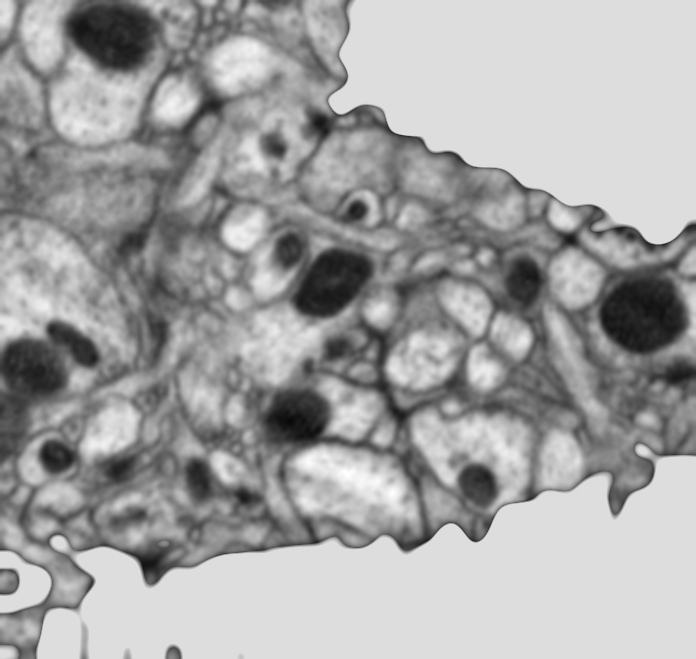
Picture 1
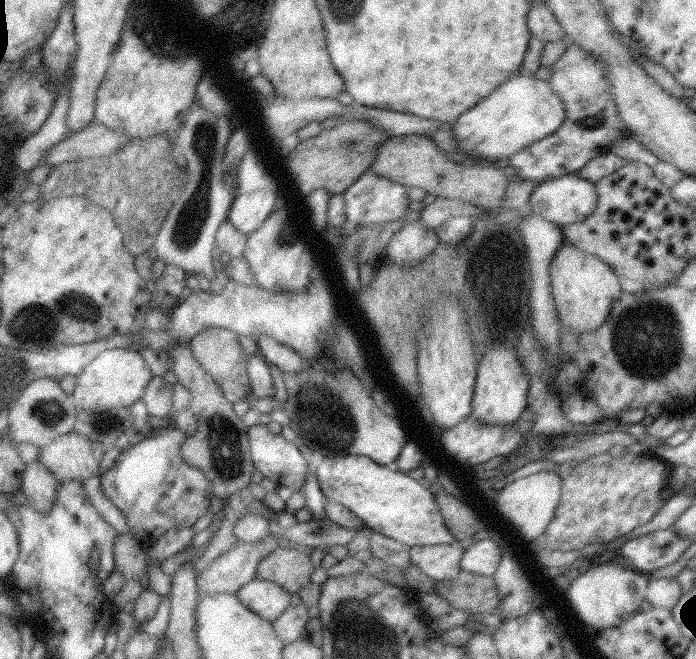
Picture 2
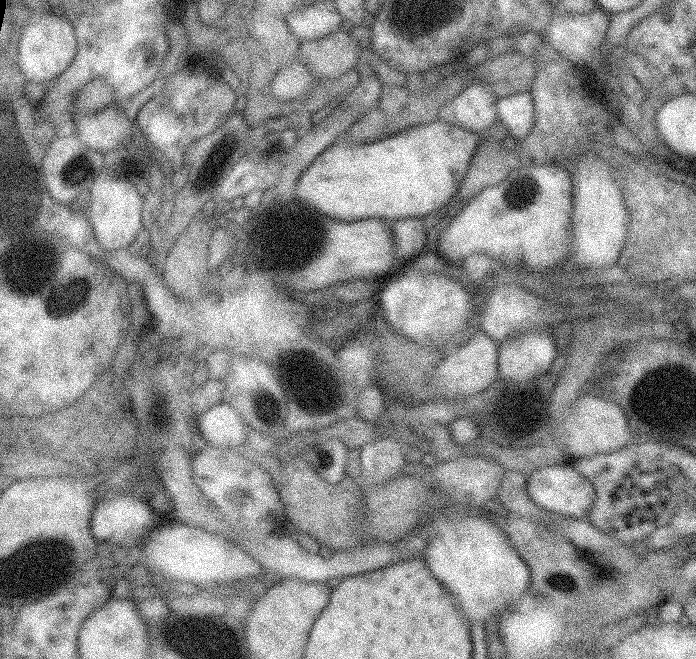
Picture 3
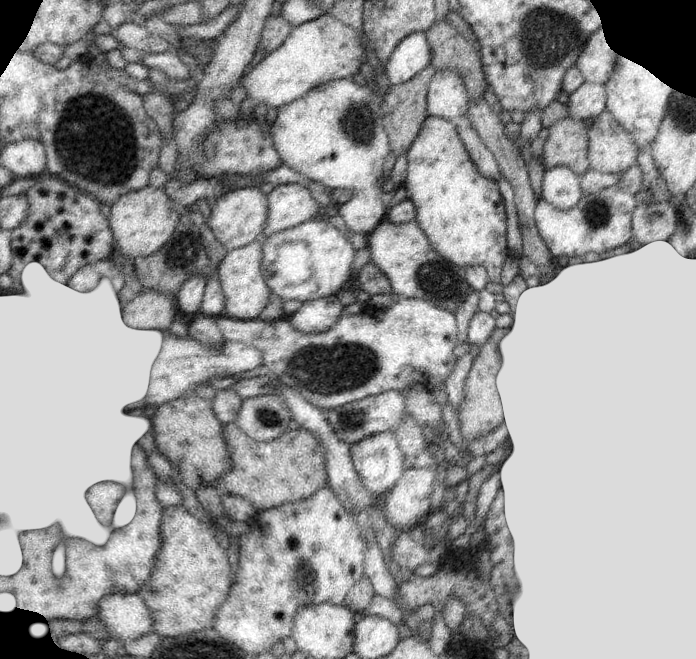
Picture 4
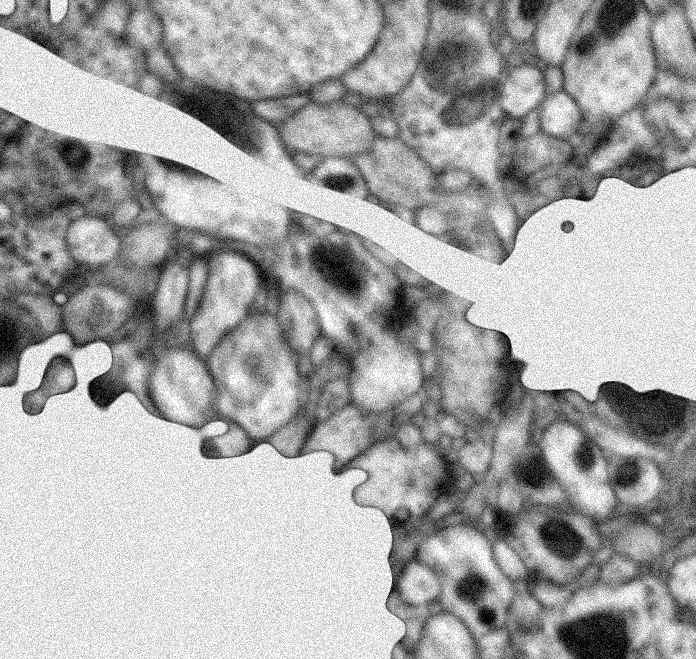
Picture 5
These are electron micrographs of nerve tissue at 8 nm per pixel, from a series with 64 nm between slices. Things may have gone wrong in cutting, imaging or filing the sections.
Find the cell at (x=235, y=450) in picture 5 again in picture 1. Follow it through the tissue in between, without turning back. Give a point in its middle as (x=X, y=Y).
(x=483, y=371)

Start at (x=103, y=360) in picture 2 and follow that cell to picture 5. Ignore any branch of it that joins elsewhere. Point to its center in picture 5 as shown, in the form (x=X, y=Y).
(x=575, y=461)

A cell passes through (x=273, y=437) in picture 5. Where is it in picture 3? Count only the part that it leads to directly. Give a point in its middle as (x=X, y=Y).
(x=529, y=218)

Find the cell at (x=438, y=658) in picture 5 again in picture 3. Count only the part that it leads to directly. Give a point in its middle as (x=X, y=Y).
(x=313, y=21)

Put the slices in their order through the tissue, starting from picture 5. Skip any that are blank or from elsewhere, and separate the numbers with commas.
5, 4, 1, 3, 2

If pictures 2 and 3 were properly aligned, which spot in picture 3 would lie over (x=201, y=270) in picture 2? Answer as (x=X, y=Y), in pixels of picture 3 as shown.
(x=176, y=361)

